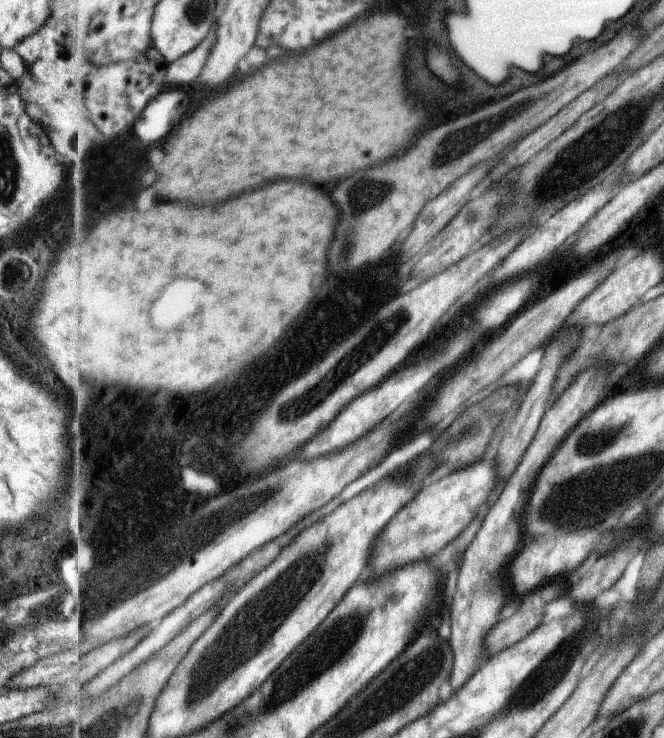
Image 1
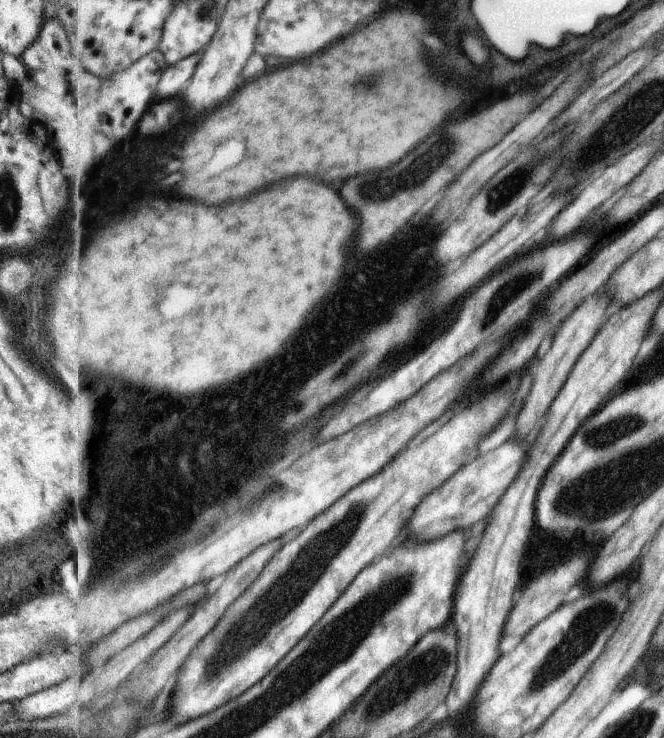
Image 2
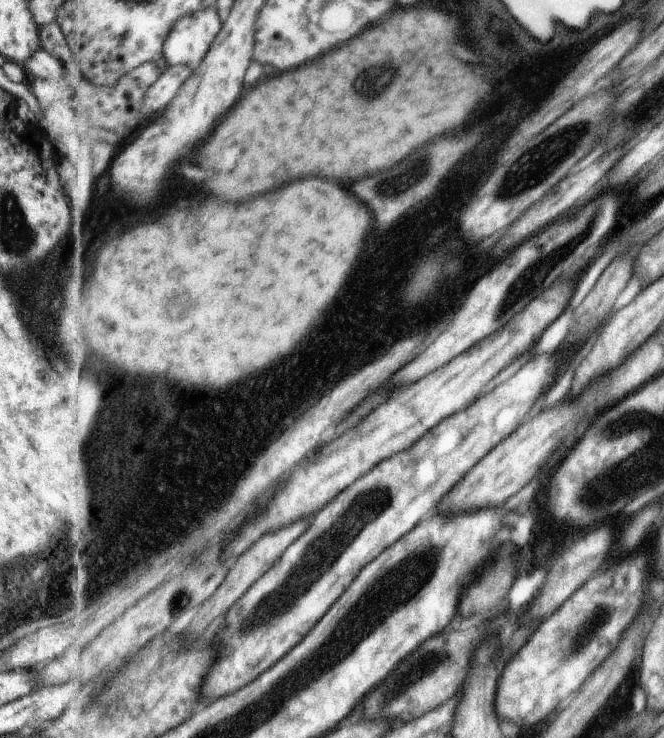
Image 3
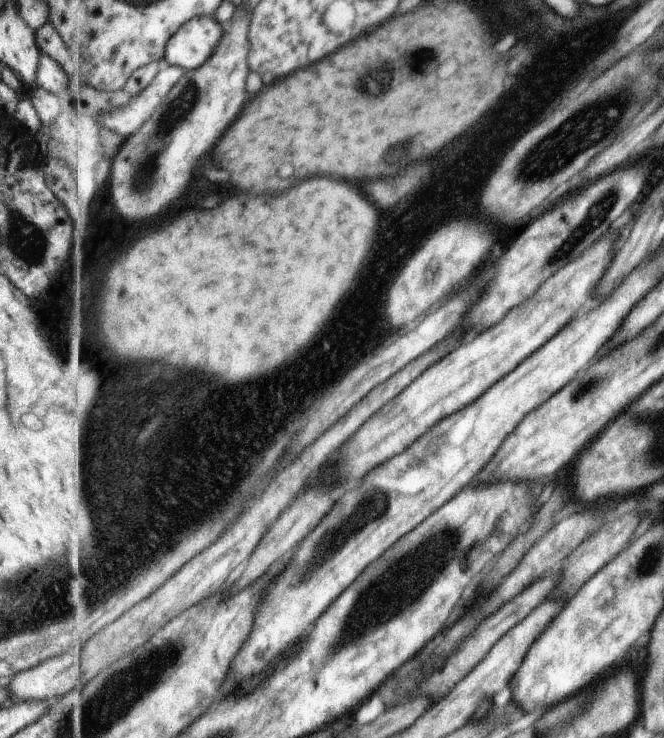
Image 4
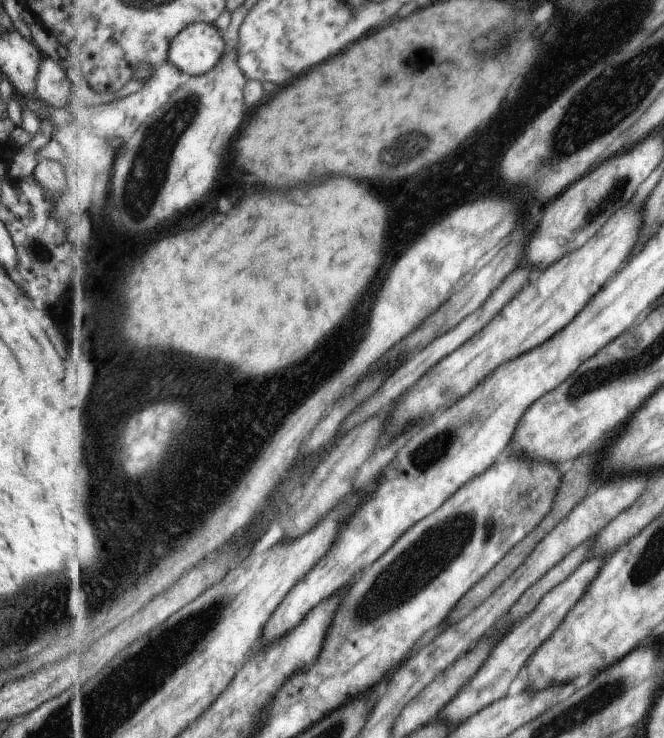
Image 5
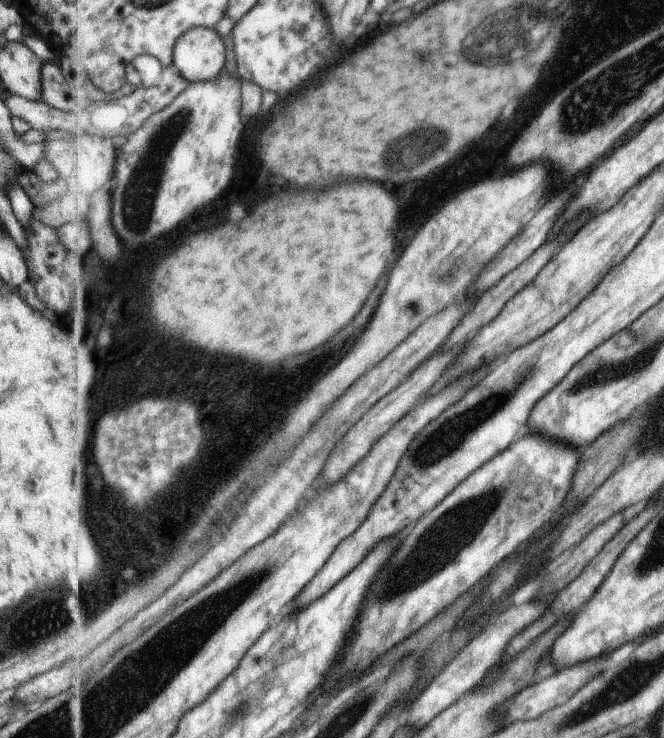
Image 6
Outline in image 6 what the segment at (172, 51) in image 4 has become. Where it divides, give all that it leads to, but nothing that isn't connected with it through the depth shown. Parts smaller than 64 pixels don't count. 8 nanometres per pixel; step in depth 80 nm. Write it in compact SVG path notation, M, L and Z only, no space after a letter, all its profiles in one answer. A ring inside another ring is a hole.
M193 27L177 39L174 64L190 83L213 80L225 68L225 52L225 42L217 30Z

